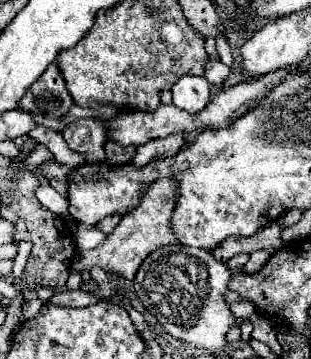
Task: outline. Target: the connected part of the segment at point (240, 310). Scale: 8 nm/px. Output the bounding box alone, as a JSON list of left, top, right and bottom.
[230,300,256,322]

